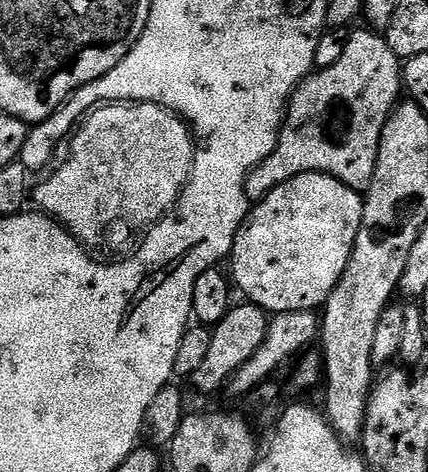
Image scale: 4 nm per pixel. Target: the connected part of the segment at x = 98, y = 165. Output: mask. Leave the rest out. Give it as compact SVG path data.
M105 103L83 116L81 122L76 126L69 142L66 144L67 156L63 159L63 164L52 173L48 179L43 179L35 187L35 203L40 212L46 213L52 219L63 224L70 231L73 238L79 240L84 247L92 252L98 251L119 251L122 247L127 247L131 242L134 244L144 233L151 230L160 219L167 218L169 212L178 204L179 195L183 192L183 187L187 183L187 178L191 176L191 166L195 163L195 144L193 132L181 116L176 115L168 107L162 107L156 103Z

